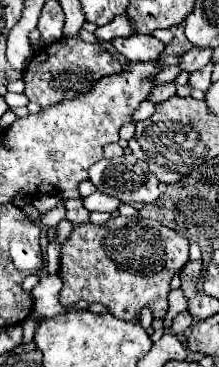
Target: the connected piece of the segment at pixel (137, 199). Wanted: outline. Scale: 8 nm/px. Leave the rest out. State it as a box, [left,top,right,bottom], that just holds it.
[89,154,161,206]

